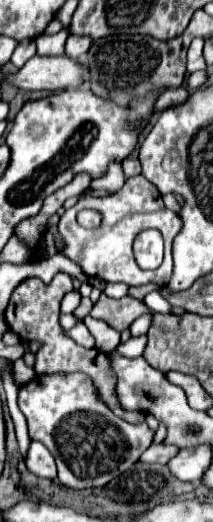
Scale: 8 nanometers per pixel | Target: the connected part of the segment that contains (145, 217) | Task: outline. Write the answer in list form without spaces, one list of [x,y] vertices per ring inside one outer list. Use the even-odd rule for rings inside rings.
[[[136,175],[136,177],[128,177],[124,187],[112,195],[106,195],[106,197],[94,197],[88,193],[80,195],[78,203],[74,207],[70,207],[64,213],[64,217],[60,217],[58,229],[66,243],[64,255],[70,257],[72,261],[76,261],[88,277],[98,277],[102,281],[124,281],[128,285],[146,285],[146,283],[164,285],[172,277],[172,267],[174,267],[172,239],[180,231],[180,223],[182,223],[180,215],[164,207],[162,195],[156,189],[156,185],[150,183],[148,179],[144,179],[144,175]],[[84,207],[96,207],[98,211],[102,211],[104,219],[98,229],[84,229],[78,225],[76,213]],[[152,227],[162,231],[162,235],[164,235],[164,241],[166,241],[164,263],[154,271],[144,271],[138,265],[134,265],[132,245],[140,231],[152,229]]]

